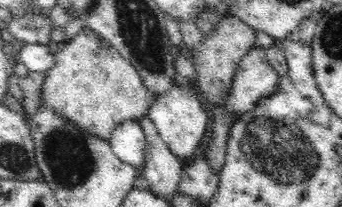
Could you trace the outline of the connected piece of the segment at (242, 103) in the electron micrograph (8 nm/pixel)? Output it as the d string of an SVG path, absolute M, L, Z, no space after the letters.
M255 43L241 57L230 94L222 106L241 116L255 106L254 102L275 90L278 78L266 58L265 48Z

